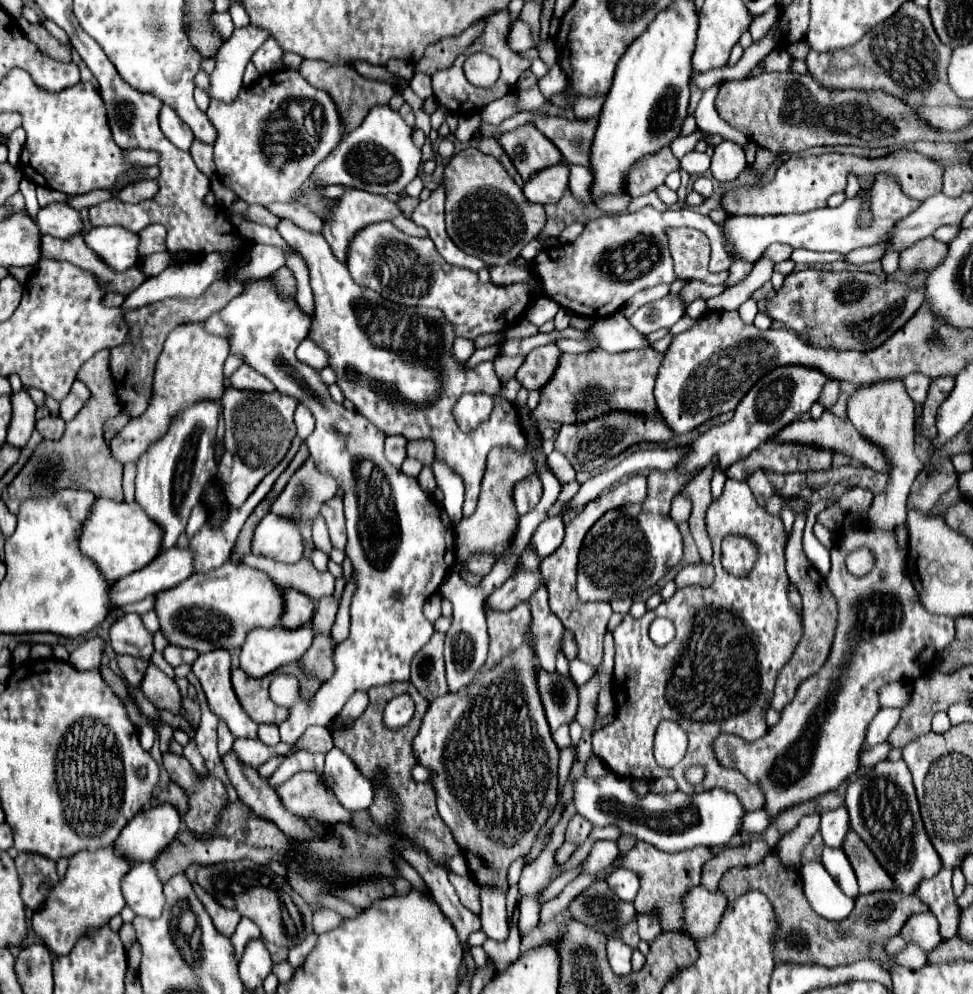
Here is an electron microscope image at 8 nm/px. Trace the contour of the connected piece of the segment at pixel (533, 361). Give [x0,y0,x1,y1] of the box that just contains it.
[515,344,561,390]

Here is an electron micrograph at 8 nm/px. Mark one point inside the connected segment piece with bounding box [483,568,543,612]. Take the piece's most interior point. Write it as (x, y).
(519, 587)

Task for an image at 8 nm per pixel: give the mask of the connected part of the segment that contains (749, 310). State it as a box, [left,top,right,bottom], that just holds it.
[737,298,759,324]

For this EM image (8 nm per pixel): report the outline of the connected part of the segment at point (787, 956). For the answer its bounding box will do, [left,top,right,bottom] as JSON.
[719,852,927,968]

